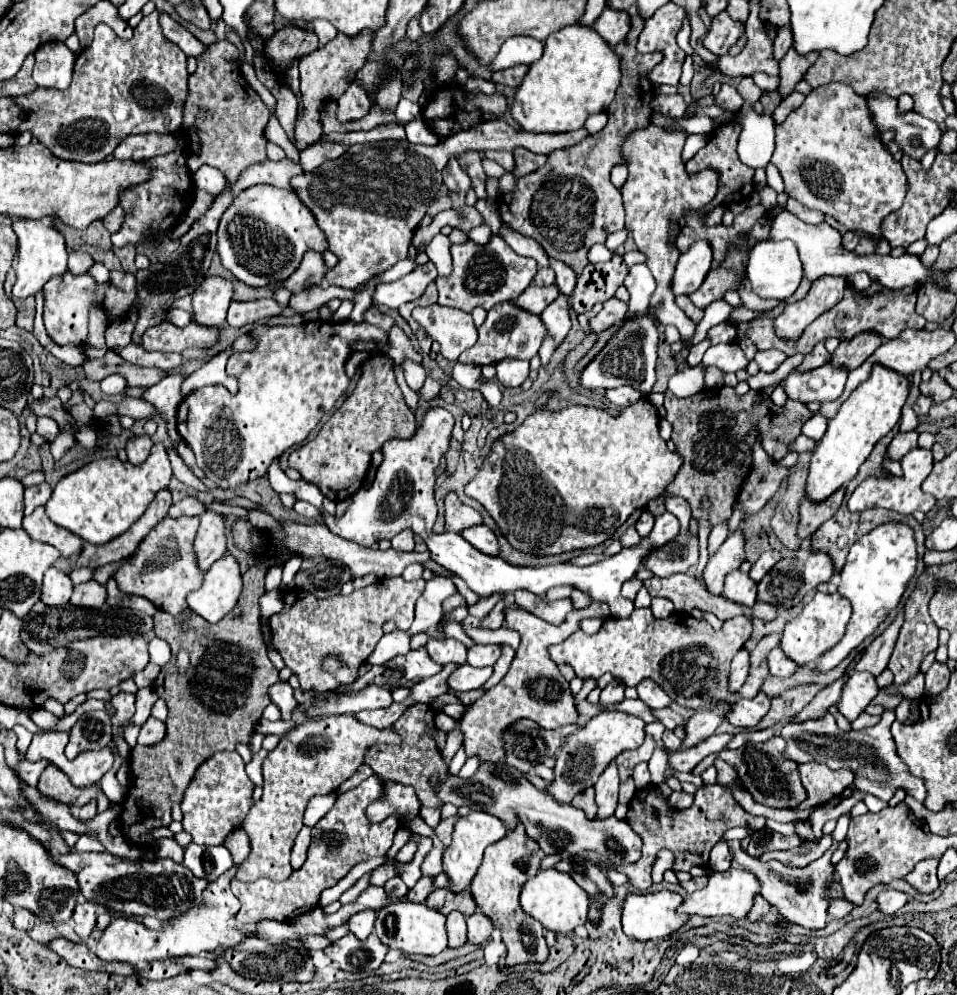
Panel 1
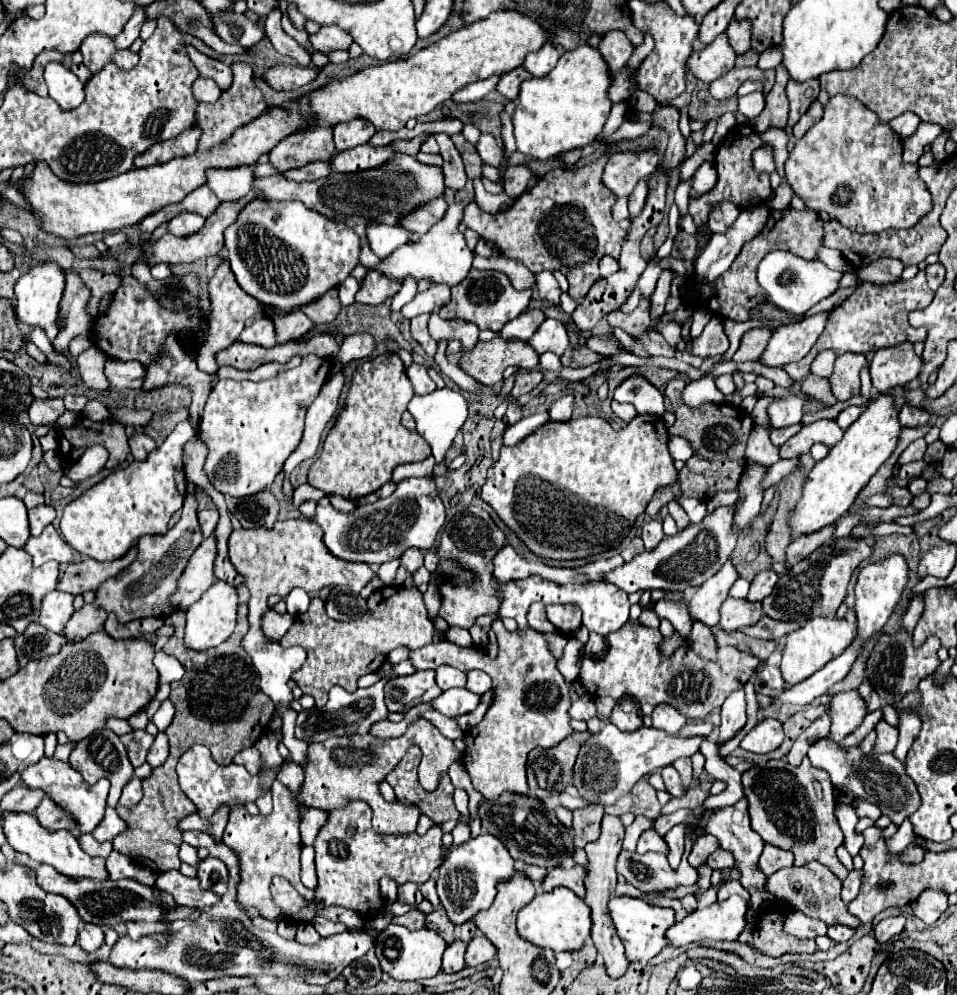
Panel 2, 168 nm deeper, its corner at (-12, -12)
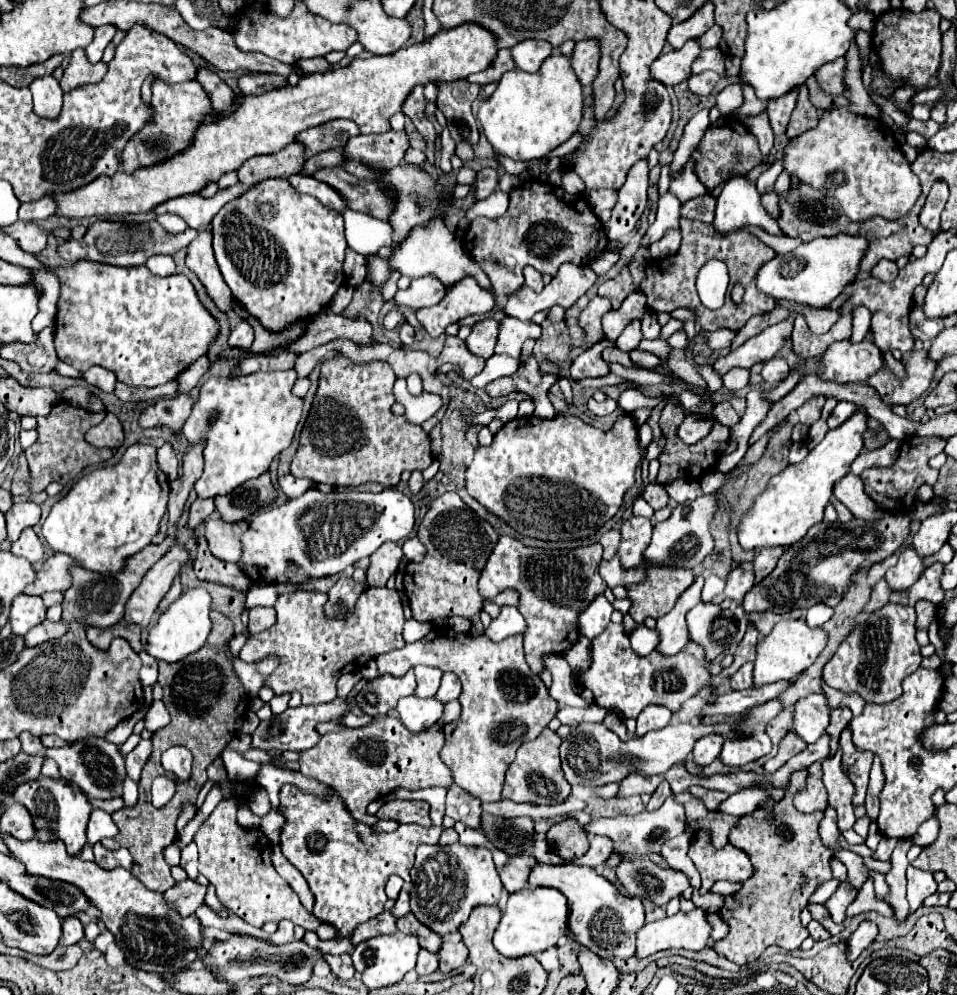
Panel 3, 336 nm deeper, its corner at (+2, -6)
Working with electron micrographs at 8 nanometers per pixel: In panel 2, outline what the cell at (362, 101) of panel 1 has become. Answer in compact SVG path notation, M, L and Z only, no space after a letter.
M352 119L348 123L338 123L334 129L334 145L338 151L348 151L358 145L364 145L370 141L370 137L376 133L374 125L366 119Z

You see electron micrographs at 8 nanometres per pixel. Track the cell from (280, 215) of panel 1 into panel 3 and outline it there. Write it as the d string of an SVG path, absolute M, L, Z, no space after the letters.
M268 179L264 183L260 183L256 189L248 191L244 197L234 199L230 203L226 203L212 219L212 235L214 235L214 253L216 253L216 261L218 267L224 275L224 281L228 283L228 287L232 289L232 295L236 297L238 303L242 303L254 317L258 317L258 321L270 329L270 331L282 331L286 323L296 321L296 319L308 319L312 315L316 315L324 305L330 303L330 299L334 297L334 293L338 291L340 285L344 285L344 273L342 273L342 263L344 263L344 253L348 249L346 237L344 237L344 219L340 213L324 207L320 201L316 201L310 195L300 195L292 189L292 185L284 179Z

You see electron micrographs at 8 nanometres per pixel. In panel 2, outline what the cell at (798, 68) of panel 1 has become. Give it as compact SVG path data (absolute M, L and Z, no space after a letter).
M810 79L806 83L794 83L790 81L786 87L786 95L790 101L790 117L788 117L788 127L794 127L800 119L800 115L804 115L810 107L810 103L818 97L820 91L820 83L818 79Z

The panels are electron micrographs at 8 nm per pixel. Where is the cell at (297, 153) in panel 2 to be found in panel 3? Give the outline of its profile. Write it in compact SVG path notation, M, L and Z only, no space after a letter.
M294 141L278 153L252 157L238 169L238 179L244 185L252 185L268 177L288 177L292 173L300 173L300 165L304 165L306 161L304 149L306 147L302 143Z

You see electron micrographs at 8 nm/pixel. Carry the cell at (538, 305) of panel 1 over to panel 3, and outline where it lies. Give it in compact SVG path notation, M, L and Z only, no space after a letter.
M490 315L490 317L478 321L478 323L472 327L472 333L470 333L470 337L466 339L466 345L468 345L468 349L472 349L472 353L478 353L480 357L488 359L488 357L492 357L492 353L494 353L498 333L500 333L500 321L496 321L496 319Z

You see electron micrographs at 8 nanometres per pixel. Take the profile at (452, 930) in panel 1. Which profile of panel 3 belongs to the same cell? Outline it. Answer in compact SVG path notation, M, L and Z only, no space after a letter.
M420 949L418 963L416 963L416 973L418 975L430 975L436 969L438 969L438 955L428 951L428 949Z

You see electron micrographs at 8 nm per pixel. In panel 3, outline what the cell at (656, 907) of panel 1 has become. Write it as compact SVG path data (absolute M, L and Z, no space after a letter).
M536 865L530 873L530 887L554 887L562 891L570 907L572 937L600 957L628 959L636 951L636 931L644 925L644 905L636 897L622 895L608 879L592 867L580 865Z

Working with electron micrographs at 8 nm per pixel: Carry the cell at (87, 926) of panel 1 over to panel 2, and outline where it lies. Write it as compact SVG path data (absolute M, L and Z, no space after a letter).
M82 923L82 927L80 927L80 937L78 937L78 945L80 945L86 953L90 953L90 951L96 951L102 943L104 943L104 931L102 931L98 925Z

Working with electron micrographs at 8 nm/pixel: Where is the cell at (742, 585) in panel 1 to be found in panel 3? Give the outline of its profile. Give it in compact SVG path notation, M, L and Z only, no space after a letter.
M724 599L720 605L702 601L688 613L686 621L688 621L688 629L690 629L690 639L706 649L706 659L716 659L724 651L734 651L748 627L742 605L732 599Z

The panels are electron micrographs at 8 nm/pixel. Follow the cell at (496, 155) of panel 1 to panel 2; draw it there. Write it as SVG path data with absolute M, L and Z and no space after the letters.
M490 133L480 135L480 139L476 143L476 151L482 157L482 161L492 165L492 167L500 167L504 161L504 151L498 147L496 139Z

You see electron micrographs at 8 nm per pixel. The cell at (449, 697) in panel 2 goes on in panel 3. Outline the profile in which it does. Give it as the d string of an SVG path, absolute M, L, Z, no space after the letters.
M404 697L400 699L400 705L396 707L400 713L400 721L404 721L404 725L410 731L422 731L428 725L434 725L442 713L444 713L444 703L438 701L436 697Z

